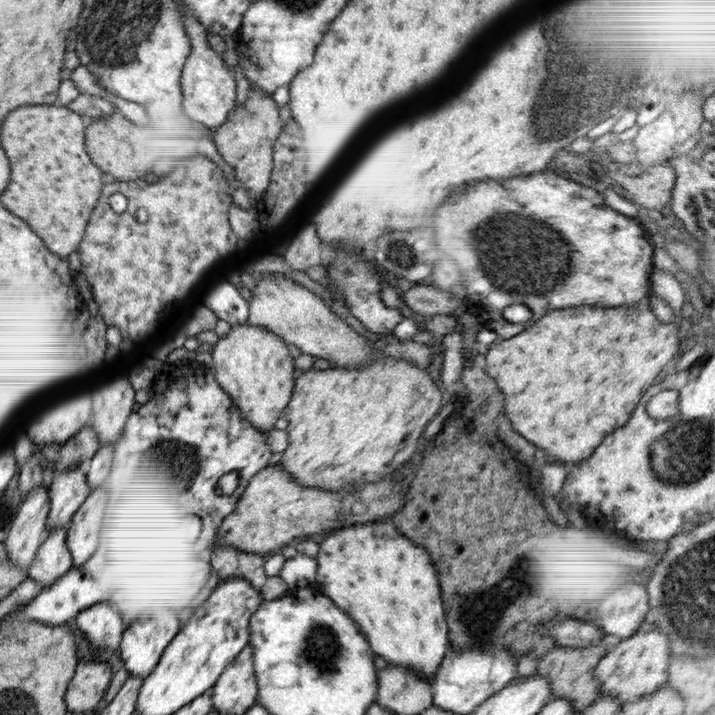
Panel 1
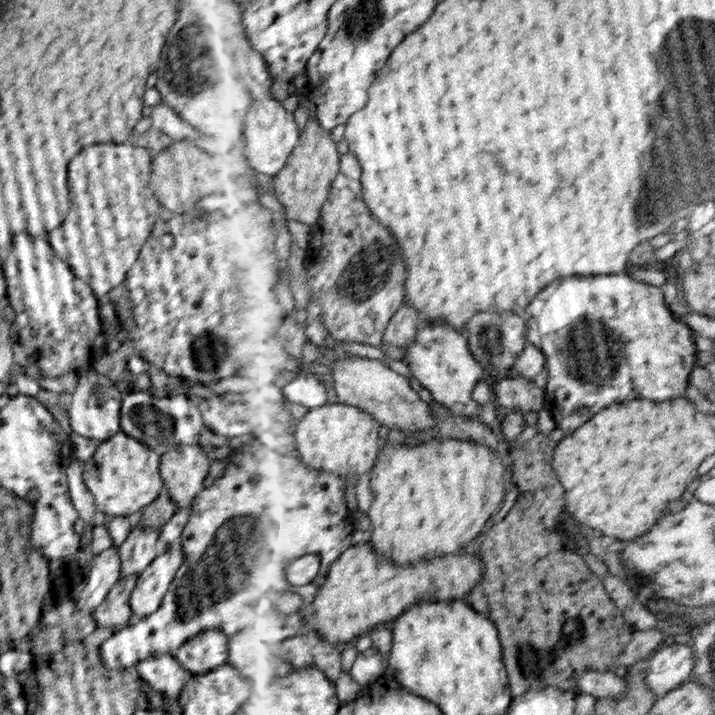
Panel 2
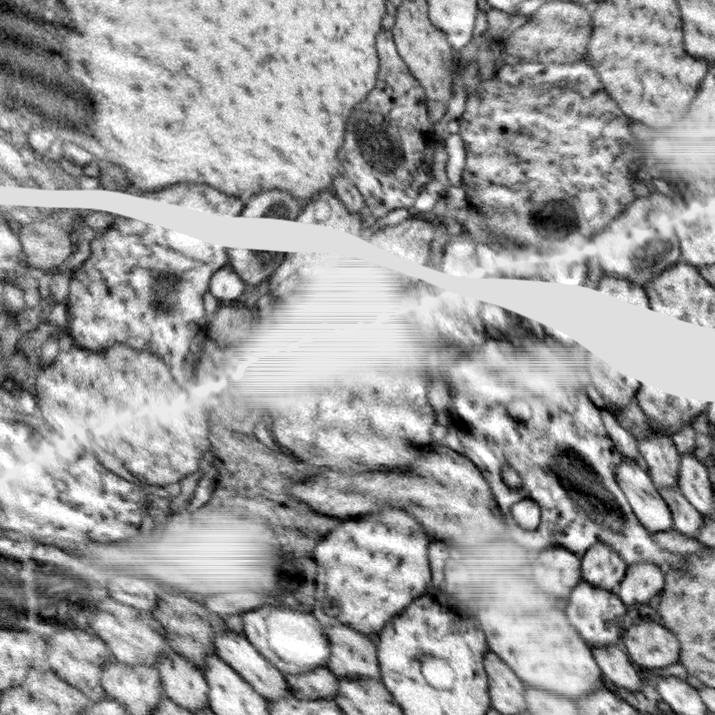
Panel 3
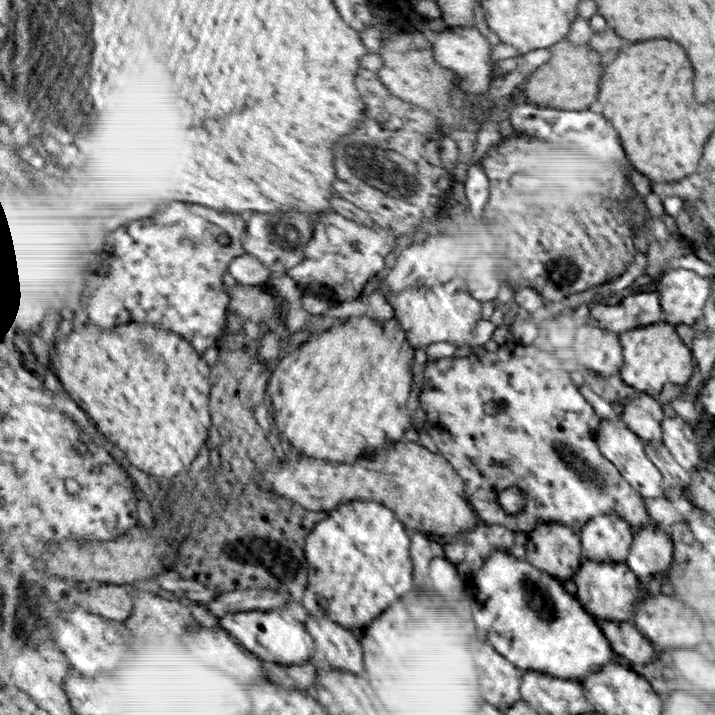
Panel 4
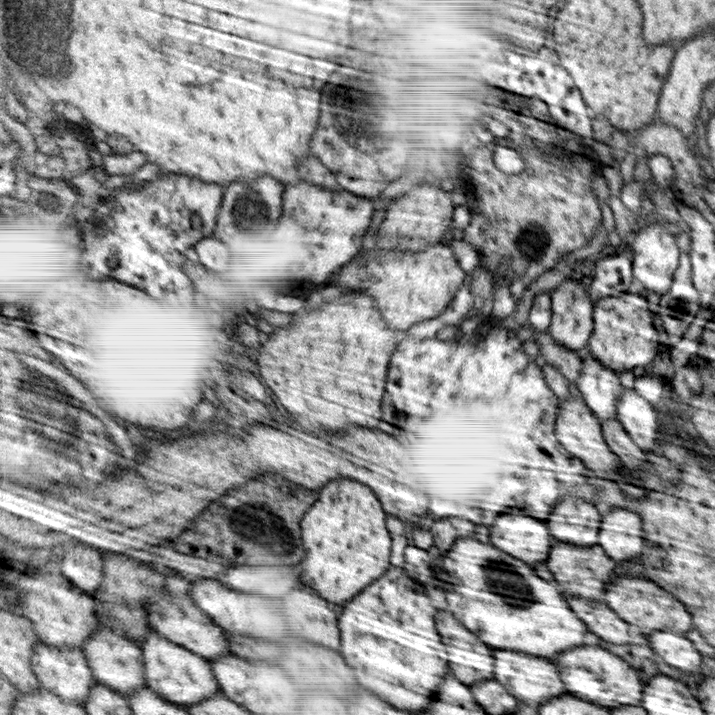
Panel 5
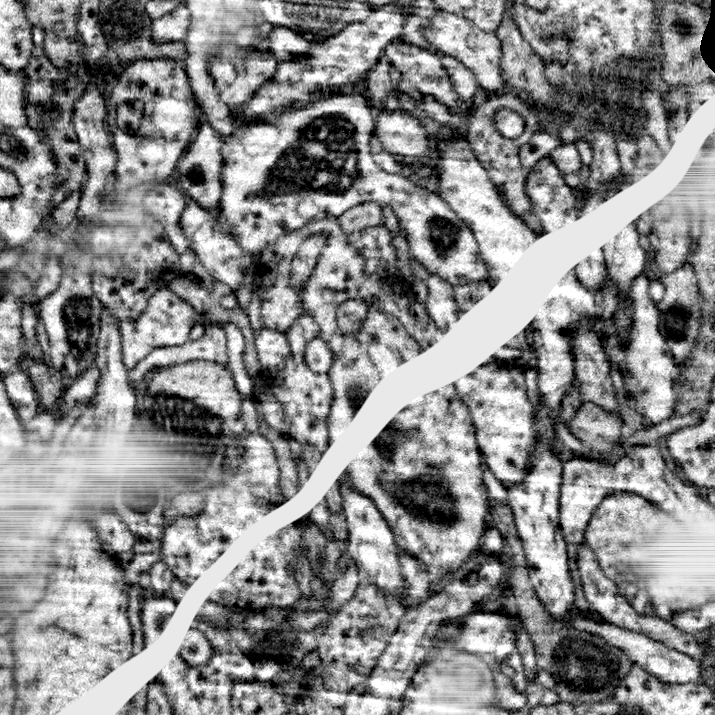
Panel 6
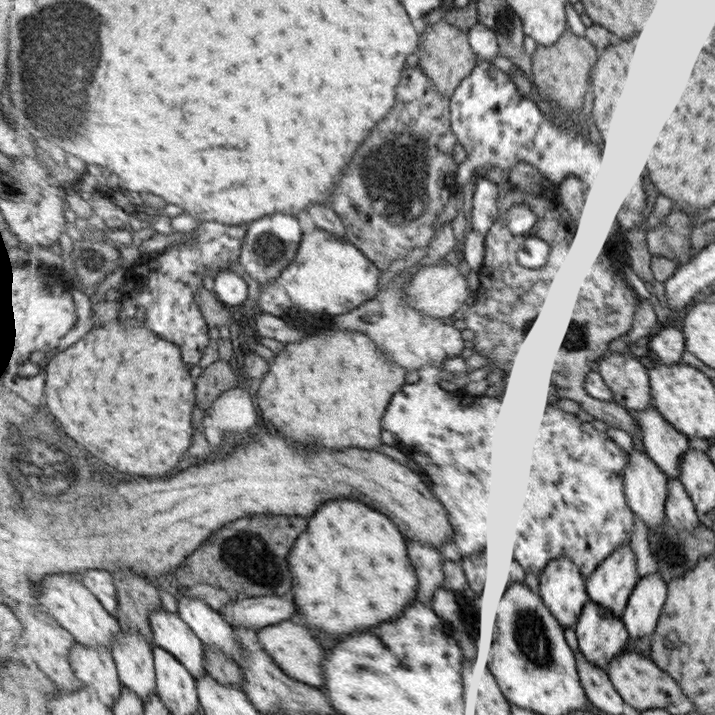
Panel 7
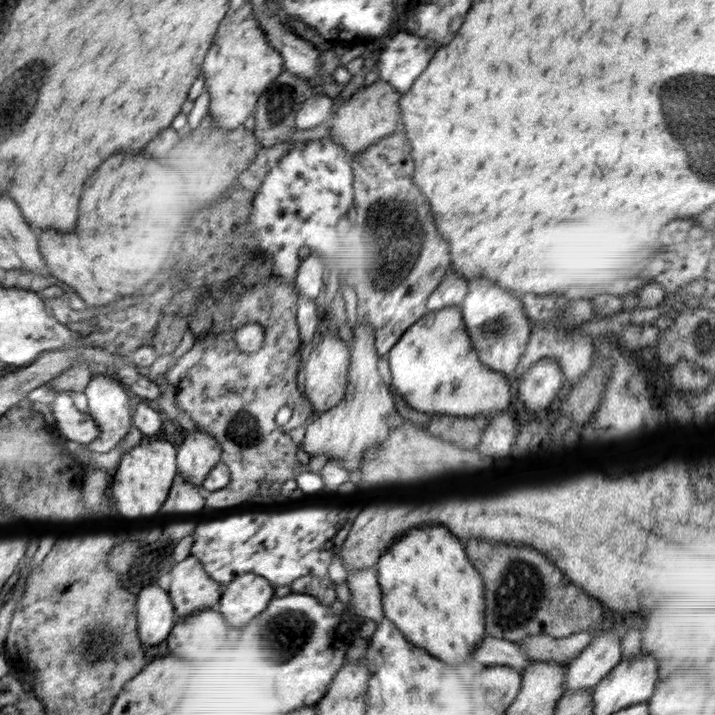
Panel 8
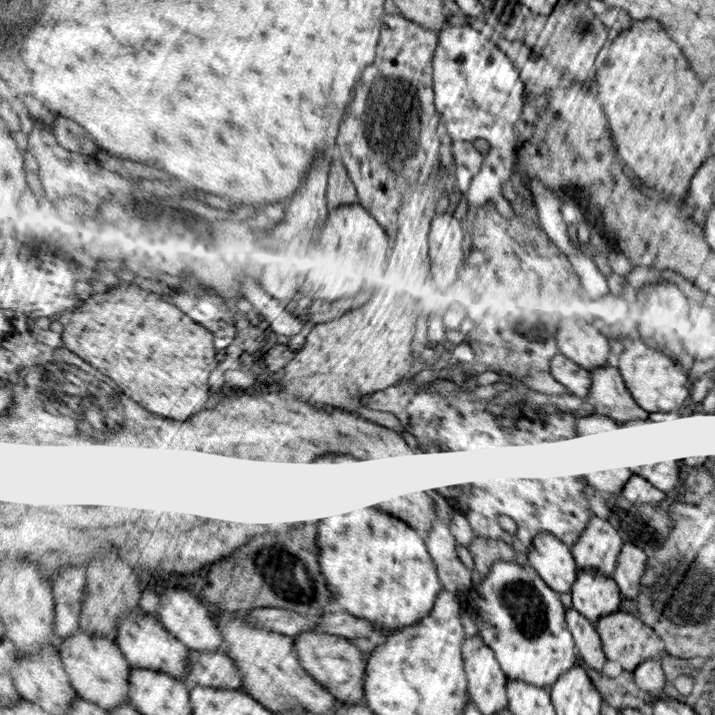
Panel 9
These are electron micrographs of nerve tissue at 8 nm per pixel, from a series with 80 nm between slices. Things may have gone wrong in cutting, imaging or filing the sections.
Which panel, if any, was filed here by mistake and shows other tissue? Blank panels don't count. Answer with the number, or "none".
6

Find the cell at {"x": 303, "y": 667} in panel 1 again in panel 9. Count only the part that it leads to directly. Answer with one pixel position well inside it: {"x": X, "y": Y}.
{"x": 421, "y": 684}

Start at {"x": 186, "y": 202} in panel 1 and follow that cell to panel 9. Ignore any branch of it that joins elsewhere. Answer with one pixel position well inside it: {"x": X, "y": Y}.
{"x": 520, "y": 274}

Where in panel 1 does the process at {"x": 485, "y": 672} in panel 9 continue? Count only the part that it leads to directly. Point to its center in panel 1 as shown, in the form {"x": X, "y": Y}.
{"x": 234, "y": 689}

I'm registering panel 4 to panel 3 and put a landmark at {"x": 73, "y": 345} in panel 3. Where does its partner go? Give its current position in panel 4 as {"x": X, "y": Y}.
{"x": 86, "y": 332}

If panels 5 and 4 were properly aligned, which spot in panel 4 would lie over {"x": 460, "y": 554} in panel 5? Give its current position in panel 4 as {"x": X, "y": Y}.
{"x": 492, "y": 563}

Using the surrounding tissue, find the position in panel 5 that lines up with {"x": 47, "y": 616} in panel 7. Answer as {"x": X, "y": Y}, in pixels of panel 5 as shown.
{"x": 7, "y": 601}

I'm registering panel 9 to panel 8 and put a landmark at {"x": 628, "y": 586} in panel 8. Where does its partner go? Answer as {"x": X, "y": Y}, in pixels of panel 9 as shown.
{"x": 162, "y": 563}

